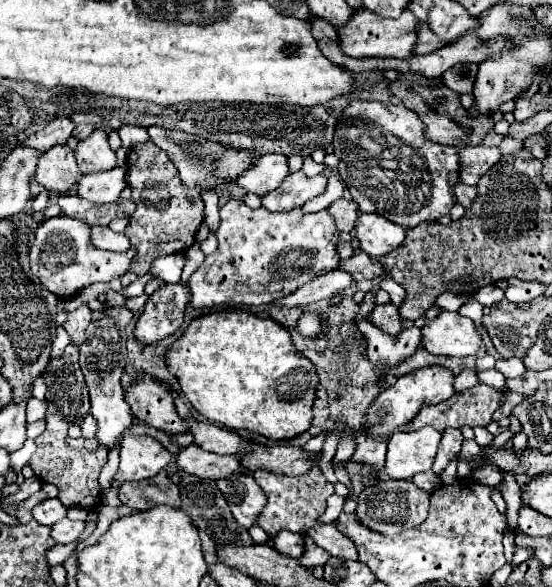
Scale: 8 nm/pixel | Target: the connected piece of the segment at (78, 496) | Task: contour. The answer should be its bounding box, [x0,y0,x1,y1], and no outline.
[29,345,107,511]

